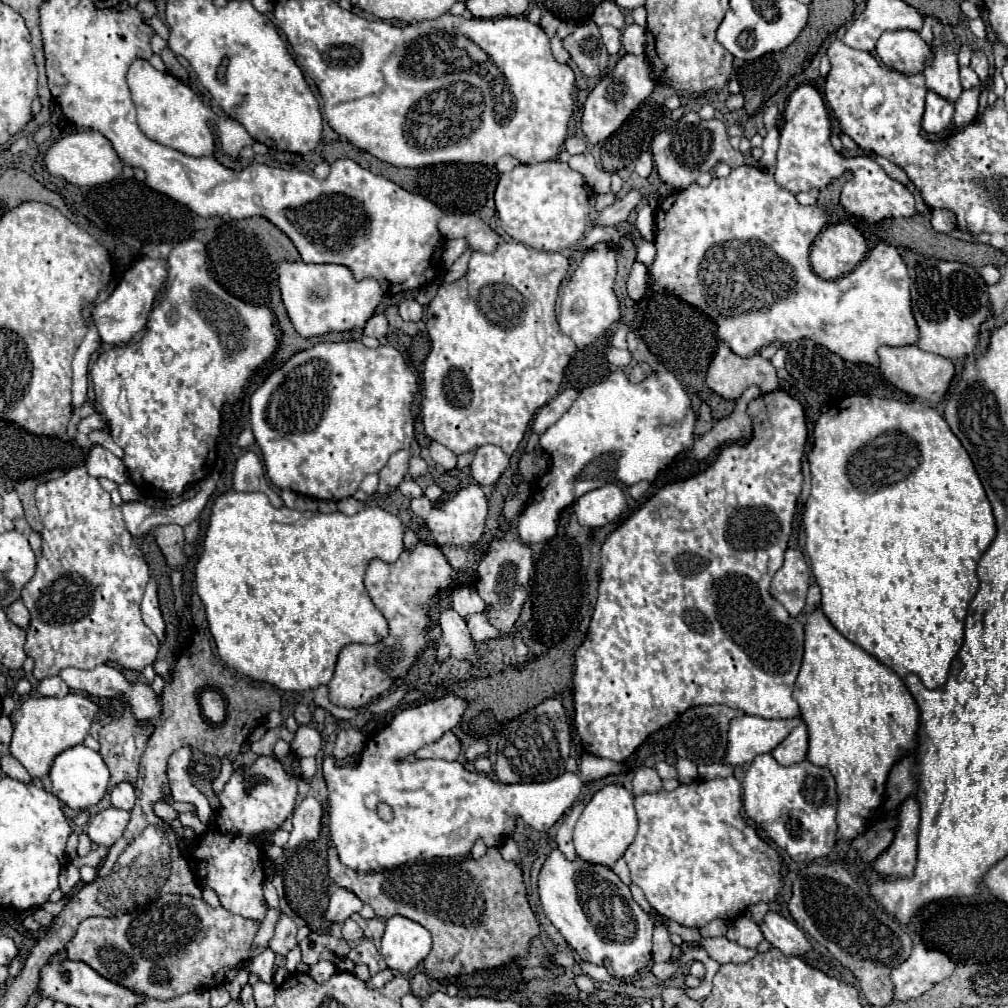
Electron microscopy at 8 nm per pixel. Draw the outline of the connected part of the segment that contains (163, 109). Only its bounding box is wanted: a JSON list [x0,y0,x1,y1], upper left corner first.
[128,59,226,157]

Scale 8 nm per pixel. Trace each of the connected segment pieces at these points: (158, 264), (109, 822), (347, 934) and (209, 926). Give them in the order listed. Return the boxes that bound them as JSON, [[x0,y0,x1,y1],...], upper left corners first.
[[92,257,168,345],[86,807,130,847],[342,919,364,943],[66,895,260,999]]

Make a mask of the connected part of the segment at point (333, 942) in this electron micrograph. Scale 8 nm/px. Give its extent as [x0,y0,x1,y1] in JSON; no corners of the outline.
[300,933,350,965]

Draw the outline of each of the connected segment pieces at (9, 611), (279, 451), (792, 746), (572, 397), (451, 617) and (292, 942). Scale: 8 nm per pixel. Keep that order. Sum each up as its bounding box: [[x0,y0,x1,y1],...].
[[6,599,30,629],[250,341,416,501],[770,723,808,767],[532,389,578,433],[438,607,480,661],[270,915,298,957]]

